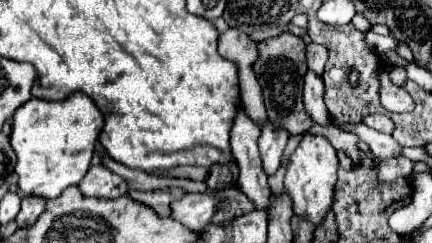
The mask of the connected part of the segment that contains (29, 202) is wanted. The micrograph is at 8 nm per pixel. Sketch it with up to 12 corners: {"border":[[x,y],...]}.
{"border":[[36,195],[22,199],[18,227],[28,227],[46,207]]}

